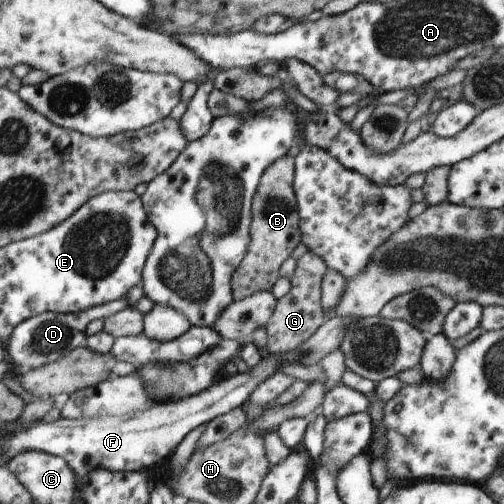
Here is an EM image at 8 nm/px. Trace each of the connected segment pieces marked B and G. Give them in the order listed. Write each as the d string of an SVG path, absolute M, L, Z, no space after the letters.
M289 155L275 160L262 174L252 202L252 226L250 248L240 266L232 273L233 300L242 300L262 290L272 290L280 276L282 262L292 256L301 242L296 195L293 189L295 158Z
M307 251L296 263L296 269L291 277L291 289L288 294L278 299L274 306L274 314L266 324L266 350L271 354L292 352L303 345L324 324L324 314L321 305L322 278L328 270L327 264L313 252Z

